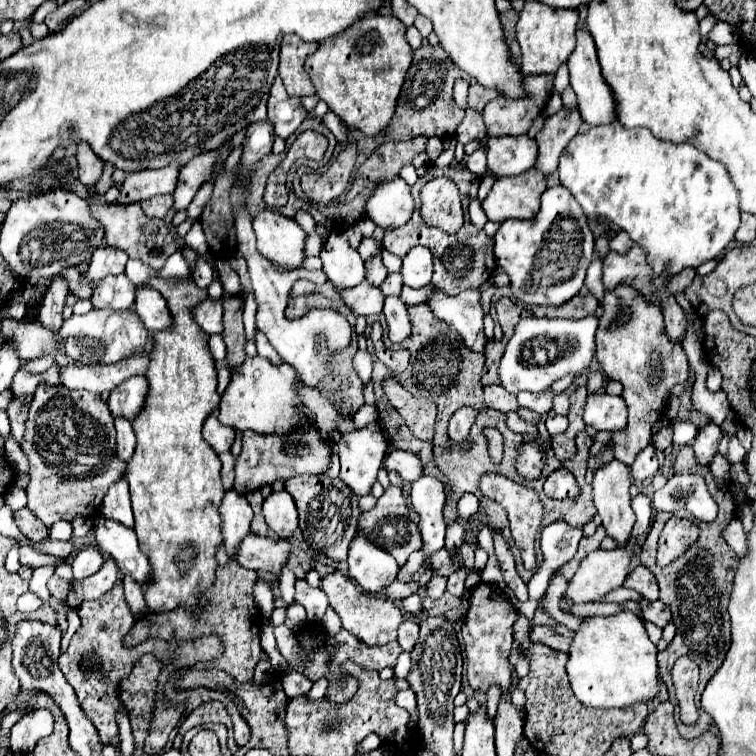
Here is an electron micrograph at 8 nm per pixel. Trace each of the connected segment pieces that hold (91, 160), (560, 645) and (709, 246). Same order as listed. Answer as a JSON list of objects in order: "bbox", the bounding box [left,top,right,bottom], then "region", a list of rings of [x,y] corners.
[{"bbox":[75,142,103,188],"region":[[[81,142],[77,144],[77,154],[75,154],[77,162],[79,162],[79,180],[87,186],[93,188],[95,182],[101,176],[103,170],[103,160],[89,148],[89,144]]]},{"bbox":[529,624,573,652],"region":[[[561,624],[551,626],[551,628],[549,628],[549,626],[535,626],[535,628],[531,630],[529,638],[531,638],[533,644],[541,642],[541,644],[553,648],[553,650],[567,652],[567,650],[569,650],[569,642],[571,642],[571,638],[573,638],[573,632],[571,632],[567,626],[561,626]]]},{"bbox":[559,120,739,288],"region":[[[617,120],[615,126],[591,126],[587,132],[577,134],[559,158],[559,182],[569,188],[573,198],[581,204],[585,216],[603,216],[621,226],[631,240],[645,250],[645,258],[653,268],[653,284],[657,288],[685,268],[697,268],[703,262],[717,258],[721,250],[733,240],[739,228],[739,194],[729,180],[725,166],[709,158],[689,144],[673,144],[657,140],[647,128],[623,128]]]}]

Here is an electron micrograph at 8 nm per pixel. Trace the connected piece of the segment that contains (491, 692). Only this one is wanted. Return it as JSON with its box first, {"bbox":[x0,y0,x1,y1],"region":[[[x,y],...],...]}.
{"bbox":[485,686,501,718],"region":[[[493,686],[485,692],[485,704],[487,704],[487,712],[489,712],[489,718],[494,718],[497,714],[497,704],[499,704],[499,698],[501,698],[501,688]]]}

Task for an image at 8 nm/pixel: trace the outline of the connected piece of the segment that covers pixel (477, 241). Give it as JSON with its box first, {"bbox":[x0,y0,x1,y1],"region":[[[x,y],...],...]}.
{"bbox":[383,196,495,296],"region":[[[463,196],[463,212],[465,212],[465,222],[463,222],[463,228],[457,232],[457,234],[445,234],[445,232],[439,232],[437,228],[431,228],[427,224],[423,224],[423,218],[419,214],[419,206],[415,206],[415,212],[411,216],[411,220],[403,226],[403,228],[397,228],[397,230],[387,230],[385,232],[385,238],[383,238],[383,244],[389,252],[397,254],[403,258],[403,244],[421,244],[421,246],[427,246],[433,254],[433,260],[435,260],[435,274],[433,274],[433,284],[439,286],[445,294],[449,296],[457,296],[459,292],[463,290],[469,290],[469,288],[477,288],[481,286],[483,282],[487,282],[491,278],[491,272],[495,268],[495,256],[493,256],[493,238],[489,238],[485,234],[485,230],[477,230],[471,220],[469,220],[469,202],[471,198]]]}

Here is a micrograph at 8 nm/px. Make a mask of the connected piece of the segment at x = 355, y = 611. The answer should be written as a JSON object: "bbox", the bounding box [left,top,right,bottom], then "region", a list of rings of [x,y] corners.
{"bbox":[321,570,403,646],"region":[[[339,570],[327,574],[321,580],[321,590],[325,590],[325,594],[329,596],[329,604],[339,614],[339,618],[343,622],[343,628],[349,630],[361,642],[375,646],[375,644],[389,644],[389,642],[397,640],[397,628],[403,622],[403,612],[391,600],[361,594],[355,588],[353,580],[347,578],[345,574],[341,574]]]}

